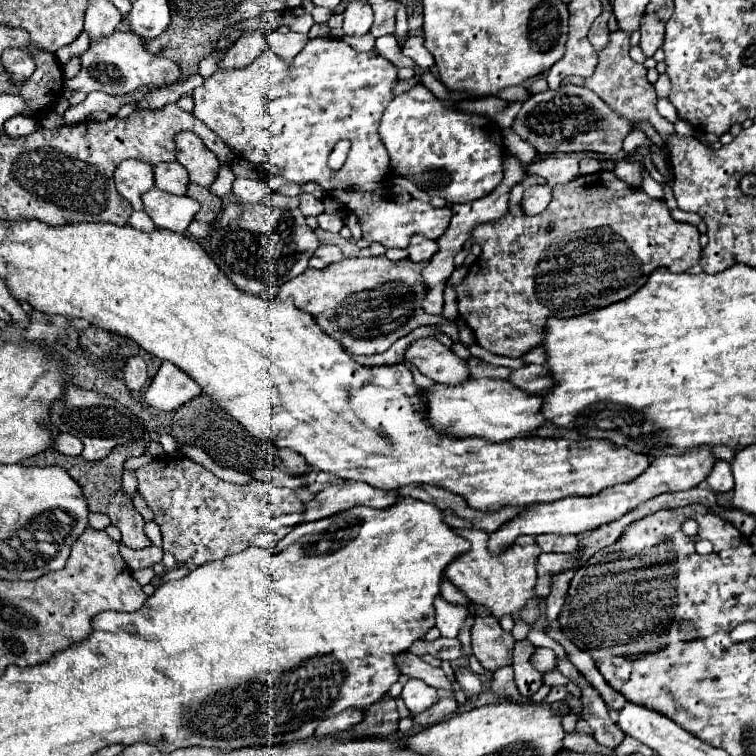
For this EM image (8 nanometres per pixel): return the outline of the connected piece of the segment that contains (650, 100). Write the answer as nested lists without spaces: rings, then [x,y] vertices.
[[[613,32],[611,34],[609,46],[599,52],[599,64],[597,64],[597,70],[591,78],[569,76],[563,82],[575,82],[579,86],[593,90],[603,102],[607,102],[607,106],[611,106],[611,110],[617,116],[623,116],[625,120],[631,120],[633,124],[649,122],[663,140],[669,138],[669,134],[675,134],[673,124],[657,112],[657,106],[655,106],[657,96],[655,96],[653,84],[647,80],[647,68],[643,64],[631,60],[631,56],[629,56],[629,34],[625,34],[625,32]]]

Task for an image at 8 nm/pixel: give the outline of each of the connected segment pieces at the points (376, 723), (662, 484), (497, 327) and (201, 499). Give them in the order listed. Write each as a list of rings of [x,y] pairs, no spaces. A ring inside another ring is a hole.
[[[383,696],[367,710],[363,710],[363,720],[349,730],[353,738],[387,738],[397,732],[399,714],[395,708],[395,698]]]
[[[711,446],[685,450],[683,454],[677,454],[677,456],[655,456],[653,462],[649,464],[649,468],[645,470],[645,474],[641,474],[641,478],[635,478],[633,482],[613,486],[609,490],[603,490],[603,492],[599,492],[595,496],[587,496],[587,498],[571,496],[571,498],[563,498],[563,500],[555,500],[555,502],[541,502],[541,504],[527,506],[515,518],[507,520],[495,532],[489,534],[489,552],[493,556],[501,554],[503,550],[507,550],[509,544],[513,544],[517,540],[517,536],[523,536],[523,534],[531,534],[531,536],[547,534],[547,532],[579,534],[585,530],[599,528],[601,524],[607,524],[611,520],[625,516],[629,510],[651,500],[653,496],[659,496],[663,492],[683,492],[683,490],[691,490],[691,488],[699,486],[711,474],[715,462],[717,462],[717,458],[715,458]]]
[[[611,170],[579,176],[567,184],[555,186],[549,206],[541,214],[527,216],[521,210],[521,198],[523,192],[533,184],[545,184],[545,178],[533,174],[527,176],[521,184],[515,184],[509,198],[509,212],[497,222],[487,222],[473,228],[473,240],[481,246],[481,256],[469,268],[465,280],[455,288],[461,320],[473,330],[477,344],[493,354],[509,358],[523,356],[541,344],[543,322],[549,316],[571,318],[591,312],[599,306],[609,306],[613,302],[625,300],[647,282],[649,274],[655,268],[665,266],[671,272],[687,272],[701,258],[697,226],[673,220],[665,200],[649,198],[641,188],[629,186]],[[583,224],[603,224],[599,226],[603,236],[599,236],[597,244],[589,242],[587,238],[573,238],[577,232],[599,230]],[[607,232],[609,244],[603,242]]]
[[[153,458],[149,464],[135,470],[137,492],[147,502],[153,512],[153,522],[159,524],[163,534],[163,550],[171,552],[177,562],[189,566],[201,566],[213,560],[221,560],[229,554],[237,554],[249,546],[273,548],[281,538],[285,538],[291,528],[301,520],[303,502],[289,488],[277,488],[267,482],[251,482],[245,486],[225,482],[213,472],[201,468],[201,464],[191,458]]]

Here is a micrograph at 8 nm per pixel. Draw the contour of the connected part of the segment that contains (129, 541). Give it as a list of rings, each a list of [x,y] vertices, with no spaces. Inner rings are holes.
[[[137,440],[137,442],[131,442],[127,446],[117,446],[111,450],[111,454],[99,462],[87,462],[85,458],[81,456],[65,456],[57,450],[47,450],[47,452],[41,452],[37,456],[31,456],[31,458],[25,458],[23,464],[35,464],[35,466],[61,466],[63,470],[67,470],[67,474],[71,478],[75,478],[75,482],[81,486],[83,490],[83,496],[87,498],[87,504],[89,504],[89,512],[101,512],[101,514],[107,514],[111,518],[111,524],[115,524],[119,530],[121,530],[121,542],[127,546],[127,548],[133,548],[133,550],[139,550],[139,548],[147,548],[151,546],[147,534],[143,532],[143,518],[141,514],[133,508],[131,500],[125,498],[123,494],[123,484],[121,484],[121,474],[123,474],[123,462],[131,456],[141,456],[145,452],[145,444],[143,440]]]

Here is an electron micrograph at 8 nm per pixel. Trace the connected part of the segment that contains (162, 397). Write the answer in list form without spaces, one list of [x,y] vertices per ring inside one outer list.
[[[163,362],[153,382],[145,390],[143,398],[149,406],[171,412],[199,394],[201,394],[201,388],[193,378],[189,378],[189,374],[185,374],[173,362]]]

